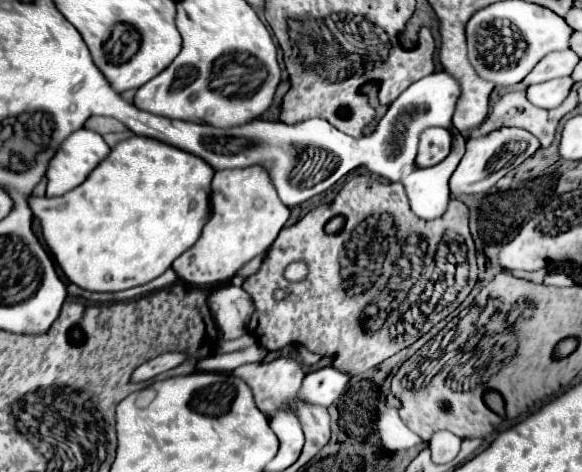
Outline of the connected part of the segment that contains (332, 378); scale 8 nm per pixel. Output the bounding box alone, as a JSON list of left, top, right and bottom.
[299,367,349,407]

